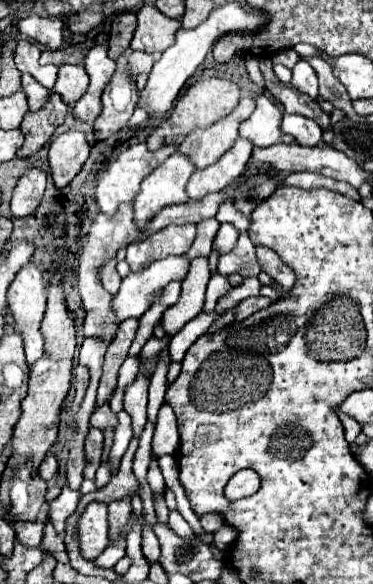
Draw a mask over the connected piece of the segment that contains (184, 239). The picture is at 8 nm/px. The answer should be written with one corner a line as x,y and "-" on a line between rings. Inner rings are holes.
168,225
158,233
146,237
140,243
128,245
126,261
132,271
148,267
152,261
158,261
168,255
184,255
196,239
196,225

